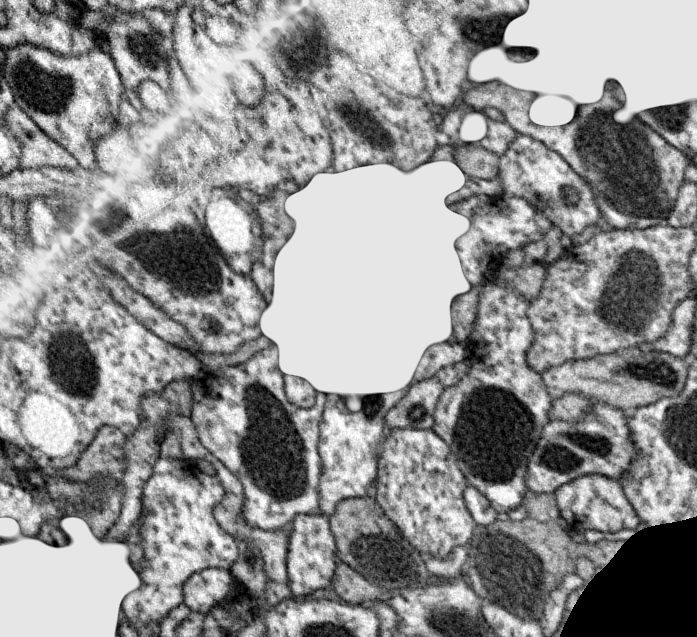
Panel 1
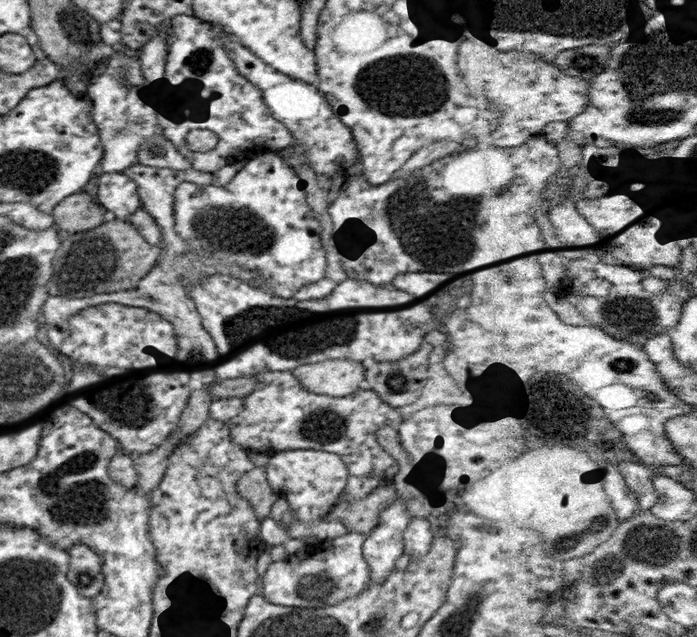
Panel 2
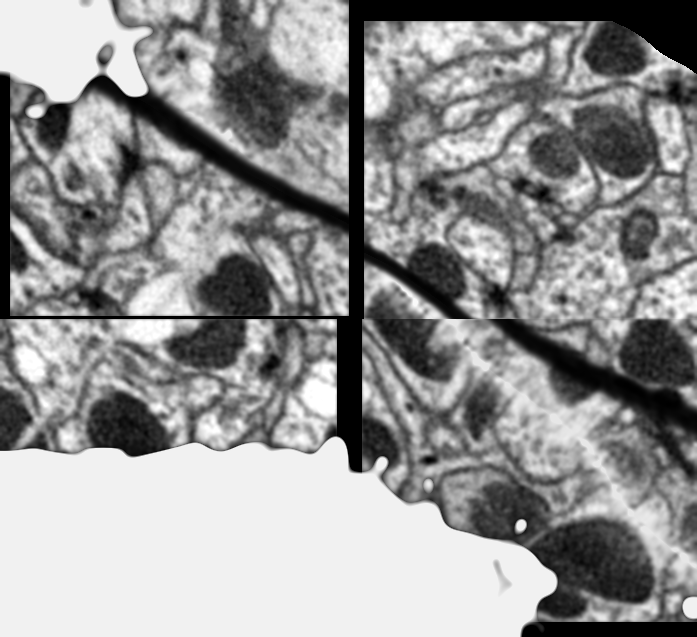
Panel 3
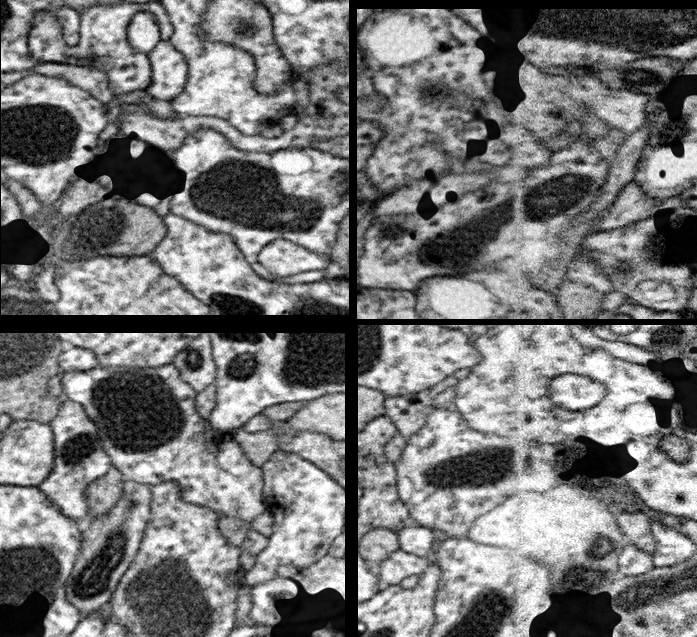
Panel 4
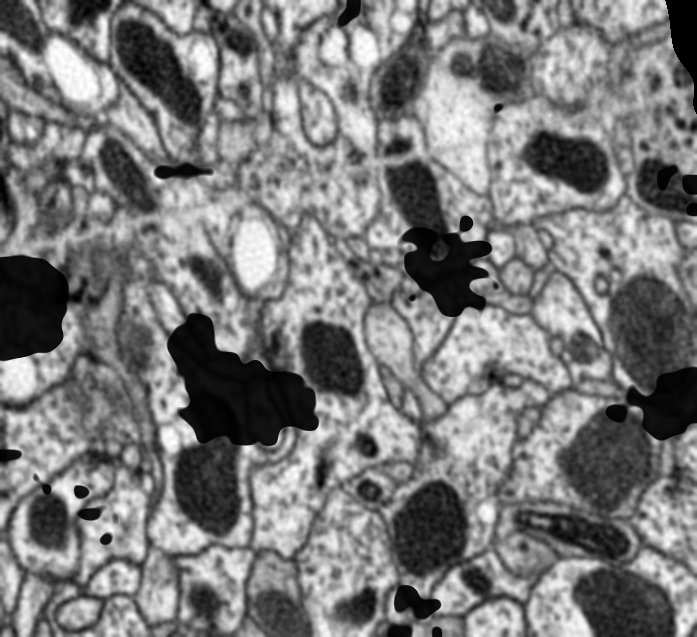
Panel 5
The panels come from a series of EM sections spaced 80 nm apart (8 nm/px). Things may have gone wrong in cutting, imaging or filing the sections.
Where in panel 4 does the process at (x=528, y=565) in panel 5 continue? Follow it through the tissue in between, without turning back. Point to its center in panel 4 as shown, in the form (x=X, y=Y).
(x=101, y=495)

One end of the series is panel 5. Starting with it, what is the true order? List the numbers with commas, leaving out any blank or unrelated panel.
5, 4, 1, 2, 3

